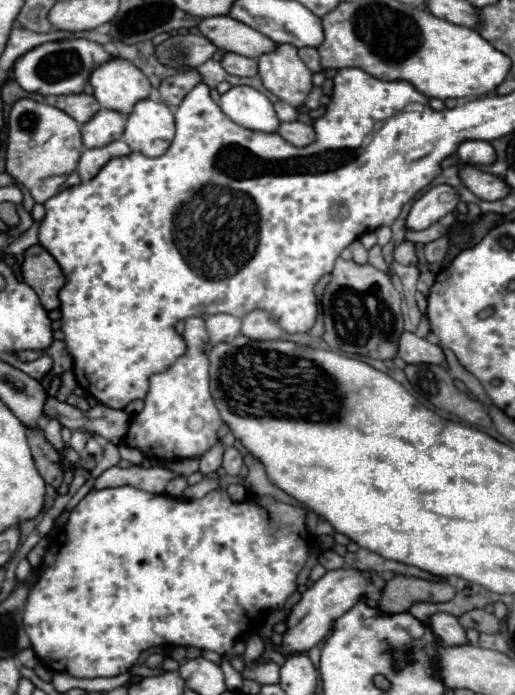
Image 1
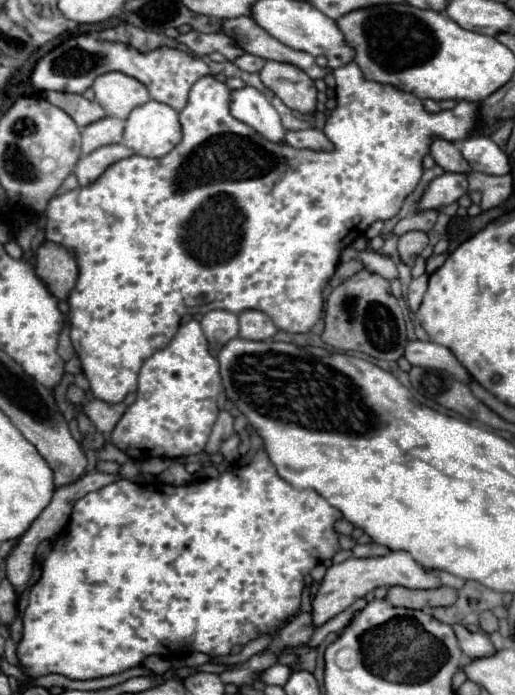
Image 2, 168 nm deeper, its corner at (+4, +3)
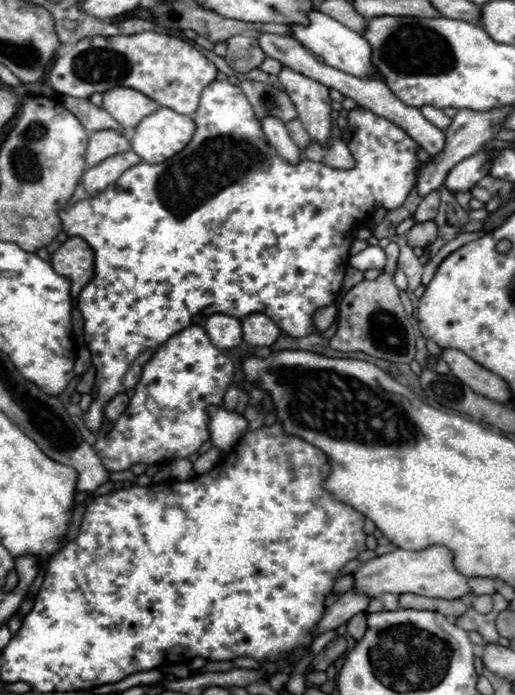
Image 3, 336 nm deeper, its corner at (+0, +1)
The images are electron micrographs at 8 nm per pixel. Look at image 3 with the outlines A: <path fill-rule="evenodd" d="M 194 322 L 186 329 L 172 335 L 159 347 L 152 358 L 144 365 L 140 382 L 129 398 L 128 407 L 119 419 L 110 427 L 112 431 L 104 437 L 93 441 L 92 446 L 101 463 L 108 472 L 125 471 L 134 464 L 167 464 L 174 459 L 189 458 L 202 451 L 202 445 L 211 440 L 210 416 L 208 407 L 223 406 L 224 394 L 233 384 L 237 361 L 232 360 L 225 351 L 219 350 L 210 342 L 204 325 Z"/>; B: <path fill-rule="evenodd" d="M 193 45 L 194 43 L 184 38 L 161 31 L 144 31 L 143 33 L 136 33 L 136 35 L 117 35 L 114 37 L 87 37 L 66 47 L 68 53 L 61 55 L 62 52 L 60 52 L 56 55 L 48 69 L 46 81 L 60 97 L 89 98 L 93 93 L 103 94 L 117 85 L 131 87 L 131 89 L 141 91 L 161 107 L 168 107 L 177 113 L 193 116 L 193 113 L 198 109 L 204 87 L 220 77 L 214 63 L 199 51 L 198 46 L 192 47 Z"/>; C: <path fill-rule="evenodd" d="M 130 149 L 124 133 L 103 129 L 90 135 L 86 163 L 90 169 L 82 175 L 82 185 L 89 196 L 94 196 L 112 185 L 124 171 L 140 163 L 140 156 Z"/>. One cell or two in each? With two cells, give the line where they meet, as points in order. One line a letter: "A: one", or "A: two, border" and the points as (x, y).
A: one
B: one
C: two, border (127, 151), (124, 150), (109, 155), (90, 167)

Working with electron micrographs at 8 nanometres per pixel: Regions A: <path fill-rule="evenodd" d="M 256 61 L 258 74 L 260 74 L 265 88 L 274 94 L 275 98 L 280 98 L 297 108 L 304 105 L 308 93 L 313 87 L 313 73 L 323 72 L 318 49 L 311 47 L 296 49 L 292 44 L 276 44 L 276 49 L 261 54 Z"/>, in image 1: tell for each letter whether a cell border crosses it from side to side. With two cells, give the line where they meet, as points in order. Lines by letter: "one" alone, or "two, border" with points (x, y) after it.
A: two, border (298, 49), (297, 55), (312, 73)

